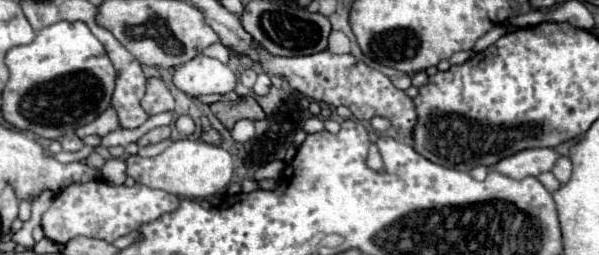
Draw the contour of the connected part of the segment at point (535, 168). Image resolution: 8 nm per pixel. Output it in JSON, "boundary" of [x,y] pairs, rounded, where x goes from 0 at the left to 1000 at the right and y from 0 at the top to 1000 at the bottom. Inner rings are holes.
{"boundary":[[[873,584],[866,600],[856,600],[823,647],[833,678],[853,694],[853,702],[873,702],[880,686],[896,694],[900,678],[920,671],[927,647],[933,600],[923,584]]]}

